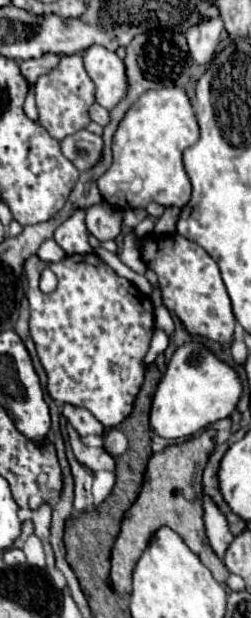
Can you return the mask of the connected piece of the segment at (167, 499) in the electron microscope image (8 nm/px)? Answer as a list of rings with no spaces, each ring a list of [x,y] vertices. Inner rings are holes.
[[[206,428],[200,436],[194,436],[182,444],[166,446],[162,452],[150,456],[140,496],[126,512],[122,526],[120,526],[120,534],[114,542],[112,556],[110,556],[110,562],[112,562],[110,582],[122,598],[130,596],[132,570],[134,570],[140,554],[144,552],[150,536],[162,526],[168,526],[176,534],[180,534],[182,540],[186,542],[186,546],[196,556],[200,556],[202,564],[212,572],[212,576],[218,582],[224,582],[228,578],[230,572],[226,570],[224,562],[218,560],[218,556],[214,556],[214,552],[206,540],[206,532],[204,532],[204,524],[202,524],[202,470],[208,462],[210,452],[214,450],[214,436],[216,436],[216,430]]]

